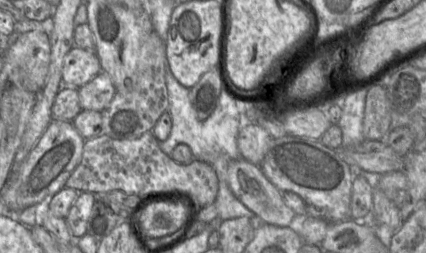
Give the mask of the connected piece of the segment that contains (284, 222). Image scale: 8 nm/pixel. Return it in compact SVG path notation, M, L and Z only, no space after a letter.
M242 157L232 161L228 167L228 184L236 198L261 222L278 227L294 227L297 223L296 213L285 203L281 191L265 176L259 165Z

